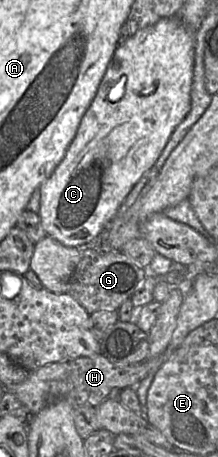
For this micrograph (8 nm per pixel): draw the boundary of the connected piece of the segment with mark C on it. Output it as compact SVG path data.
M176 17L146 27L118 45L65 158L40 185L38 215L47 236L68 247L84 248L107 228L140 178L152 168L177 125L191 108L194 33Z

